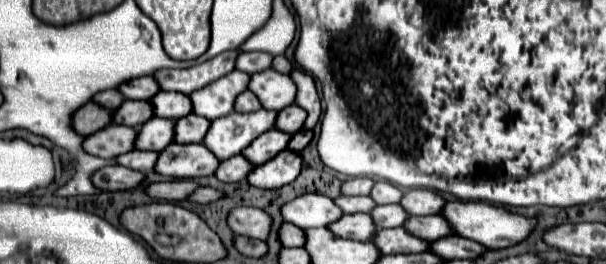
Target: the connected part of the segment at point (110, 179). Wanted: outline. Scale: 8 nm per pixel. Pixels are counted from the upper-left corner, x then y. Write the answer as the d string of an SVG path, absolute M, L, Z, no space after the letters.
M107 166L97 170L91 176L91 182L97 190L129 190L133 186L137 186L143 180L141 172L123 168L123 166Z

